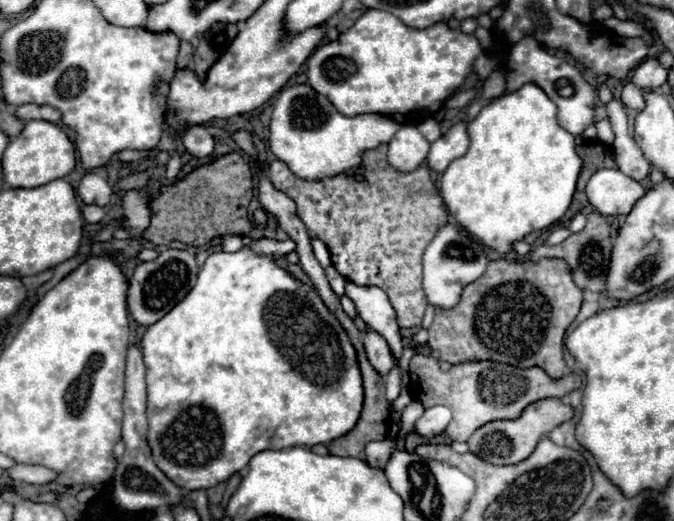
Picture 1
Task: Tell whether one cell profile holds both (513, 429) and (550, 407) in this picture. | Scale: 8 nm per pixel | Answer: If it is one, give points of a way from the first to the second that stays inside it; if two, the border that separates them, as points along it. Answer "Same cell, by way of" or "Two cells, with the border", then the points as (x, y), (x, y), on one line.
Same cell, by way of (536, 418)

